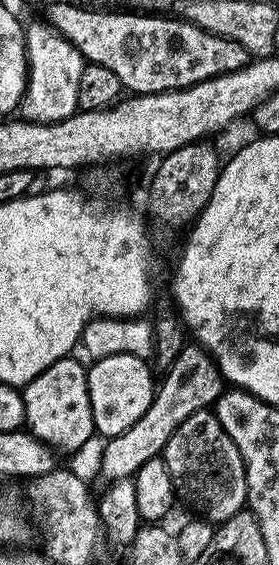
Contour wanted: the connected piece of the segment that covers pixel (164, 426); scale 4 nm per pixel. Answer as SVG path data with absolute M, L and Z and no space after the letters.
M196 342L186 343L179 358L175 358L175 362L169 365L164 376L165 381L162 384L160 381L151 406L147 406L147 414L143 414L143 418L139 418L135 426L123 430L123 434L108 437L104 441L101 472L106 476L106 481L130 479L137 473L139 466L143 466L143 462L158 459L164 453L171 434L175 434L175 430L183 426L183 422L187 422L191 414L212 409L227 388L217 363Z

